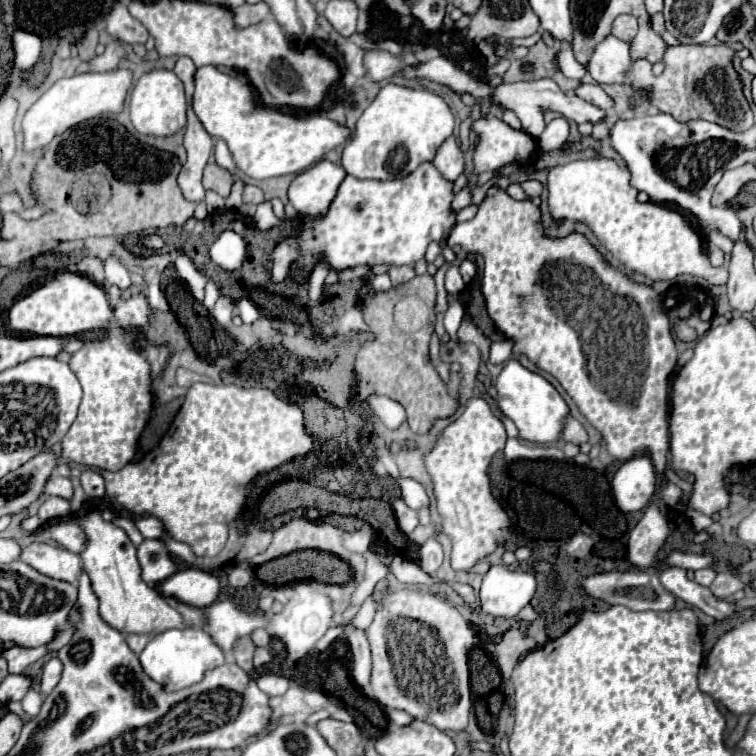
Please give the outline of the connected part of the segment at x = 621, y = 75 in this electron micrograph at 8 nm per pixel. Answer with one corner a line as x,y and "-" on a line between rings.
607,36
595,48
589,62
589,72
599,84
629,84
629,46
615,36

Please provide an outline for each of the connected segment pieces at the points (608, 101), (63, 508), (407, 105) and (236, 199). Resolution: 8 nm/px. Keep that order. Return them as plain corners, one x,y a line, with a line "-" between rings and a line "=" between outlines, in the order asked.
581,84
575,94
583,100
587,100
589,104
605,110
605,112
611,112
613,110
613,98
603,90
603,86
597,86
597,84
=
49,496
39,508
41,522
49,522
49,520
55,520
55,518
65,518
69,514
71,514
69,502
59,498
59,496
=
387,84
359,118
353,138
343,148
343,168
361,180
397,180
419,164
431,162
437,148
453,134
453,114
445,100
429,90
=
235,178
235,184
233,184
233,190
227,198
227,208
239,208
243,204
243,182
239,178

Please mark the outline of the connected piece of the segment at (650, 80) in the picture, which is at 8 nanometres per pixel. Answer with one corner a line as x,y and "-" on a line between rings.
727,44
715,46
667,46
663,54
665,70
661,76
653,76
647,60
639,58
633,62
635,86
633,98
647,98
653,108
667,112
677,120
711,120
729,130
743,132
753,126
753,112
743,96
743,84
733,68
735,48

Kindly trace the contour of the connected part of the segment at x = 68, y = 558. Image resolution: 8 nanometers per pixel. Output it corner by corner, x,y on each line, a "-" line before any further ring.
33,542
25,546
21,550
19,560
49,578
65,580
65,582
77,582
77,576
81,572
79,554
43,542

